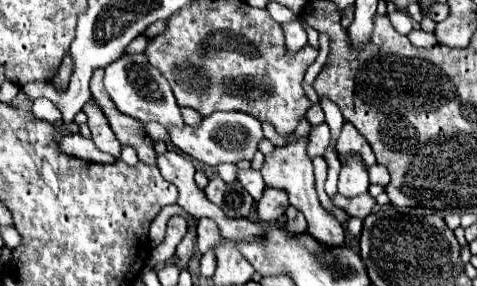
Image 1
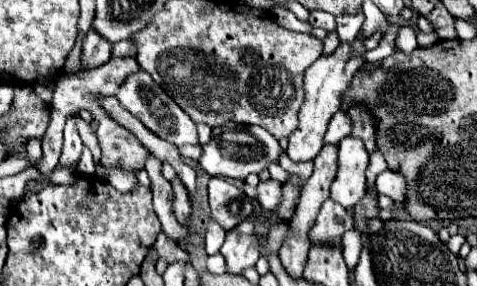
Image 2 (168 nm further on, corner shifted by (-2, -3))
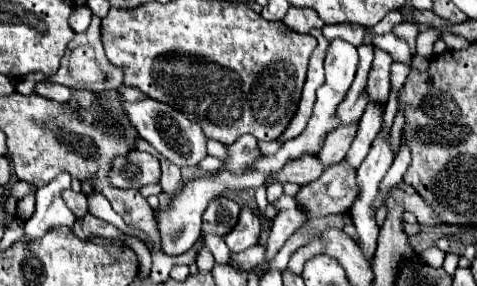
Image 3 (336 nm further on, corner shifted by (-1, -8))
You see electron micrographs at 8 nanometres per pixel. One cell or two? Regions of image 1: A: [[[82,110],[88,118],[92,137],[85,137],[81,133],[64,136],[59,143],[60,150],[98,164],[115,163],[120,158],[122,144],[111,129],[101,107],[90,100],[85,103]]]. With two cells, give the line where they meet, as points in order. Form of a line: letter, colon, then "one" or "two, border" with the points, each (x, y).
A: two, border (92, 137), (93, 142), (101, 150), (118, 158)

